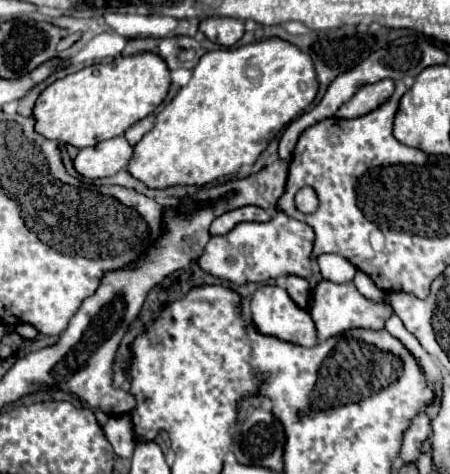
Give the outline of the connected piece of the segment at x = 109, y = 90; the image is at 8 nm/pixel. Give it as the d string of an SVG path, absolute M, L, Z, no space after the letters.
M140 53L92 65L56 79L38 95L34 103L34 129L42 137L62 145L74 145L78 149L92 147L100 141L124 135L124 131L136 121L154 113L154 109L164 101L168 87L170 71L154 53Z

